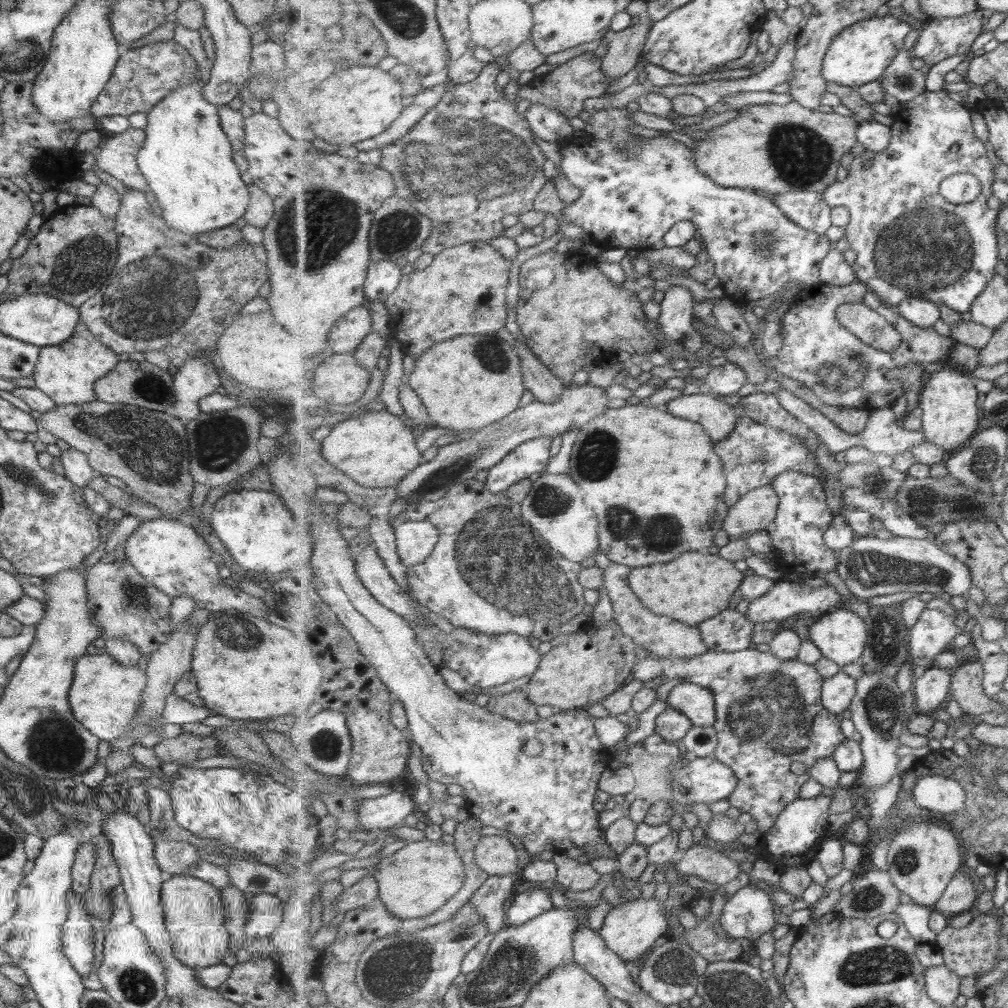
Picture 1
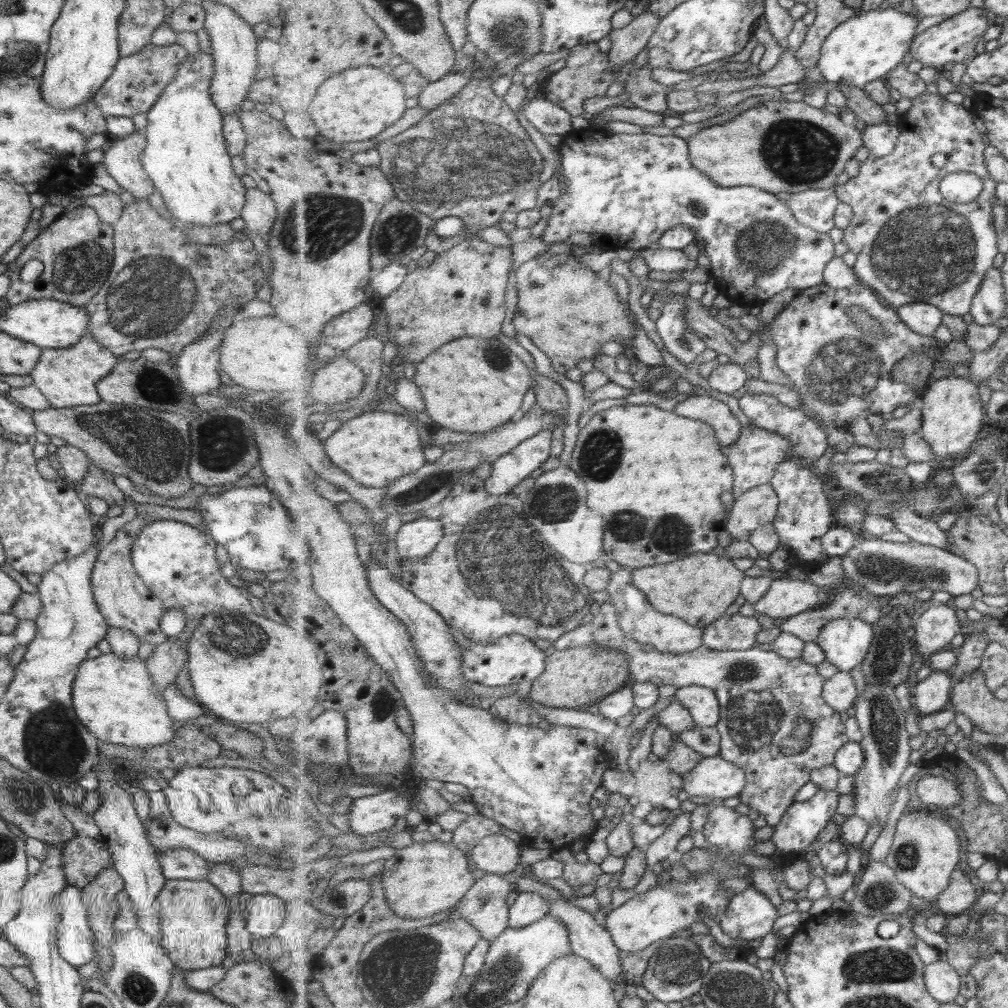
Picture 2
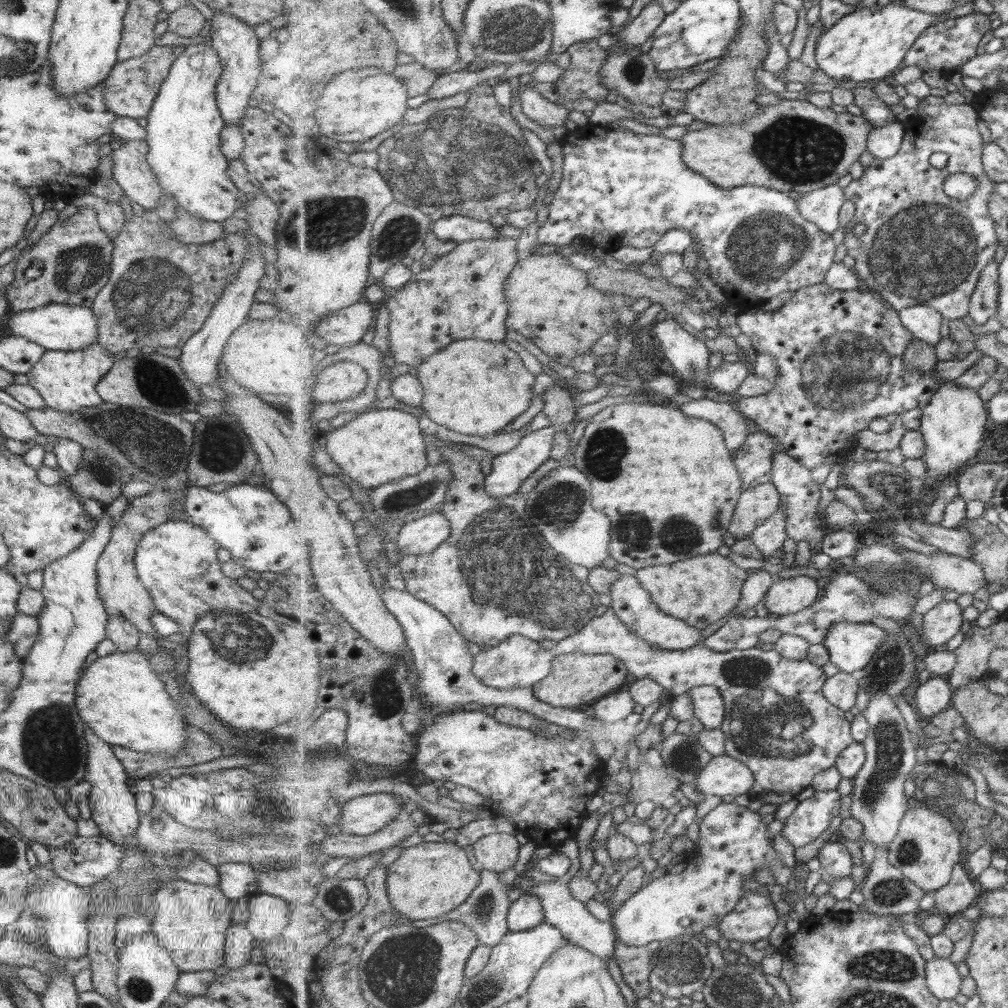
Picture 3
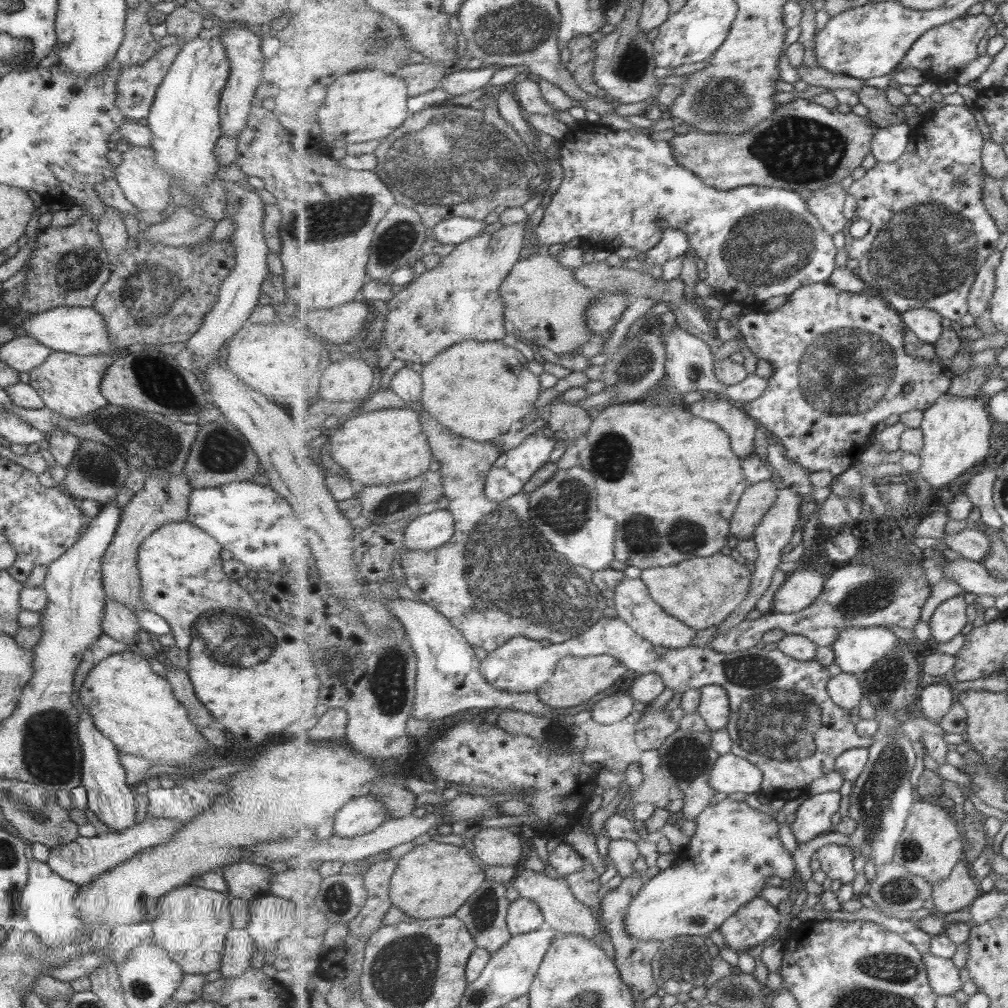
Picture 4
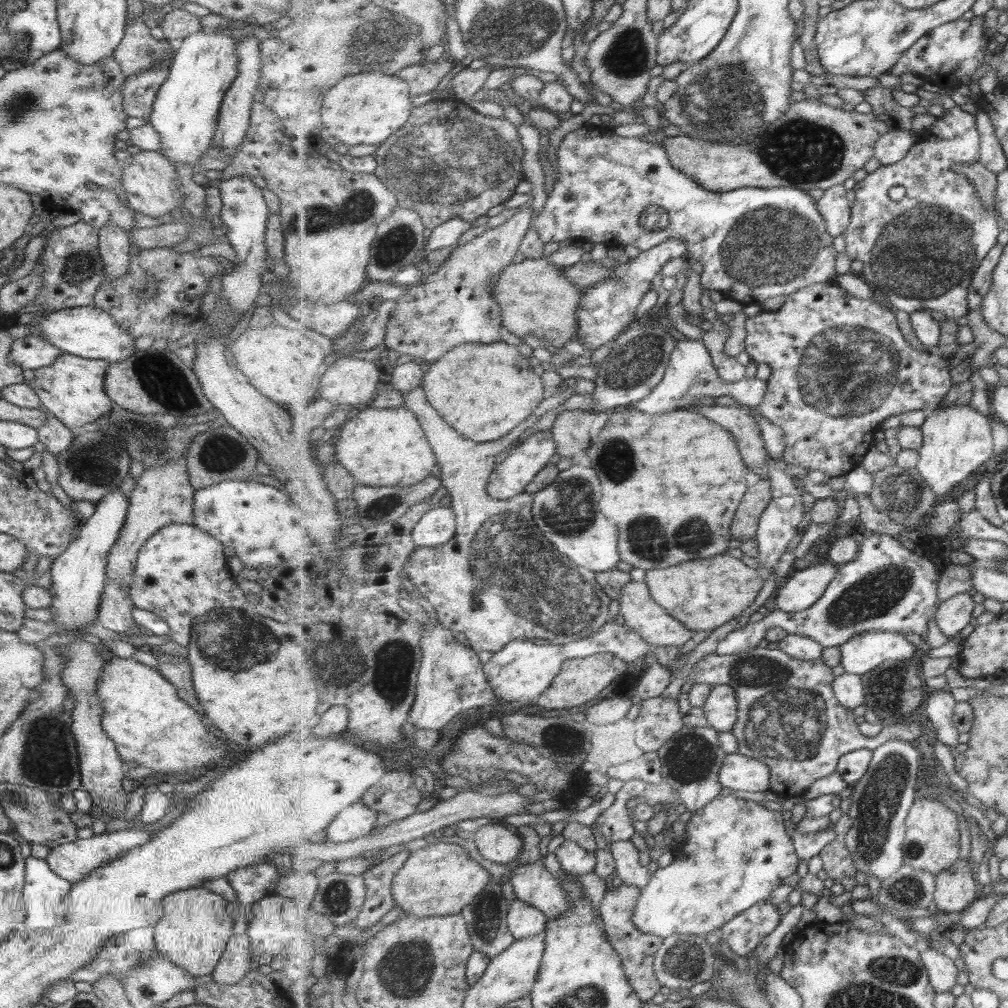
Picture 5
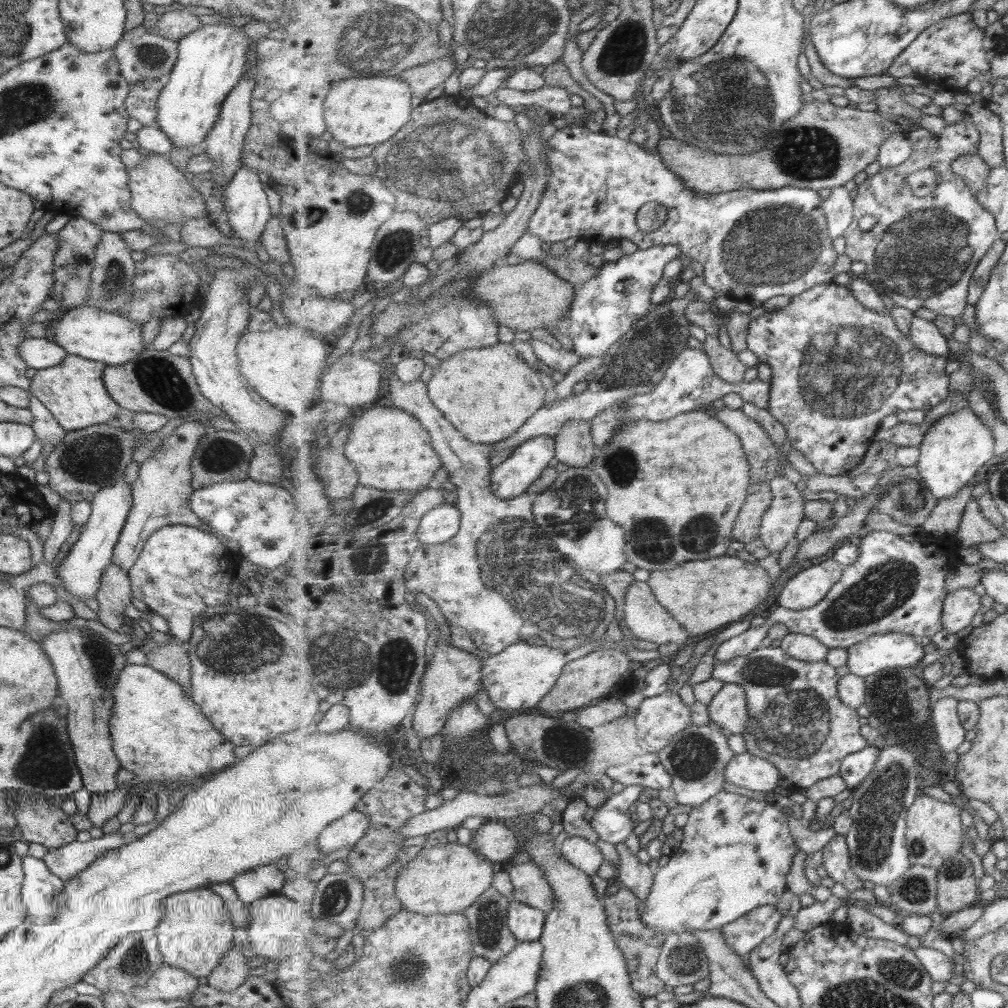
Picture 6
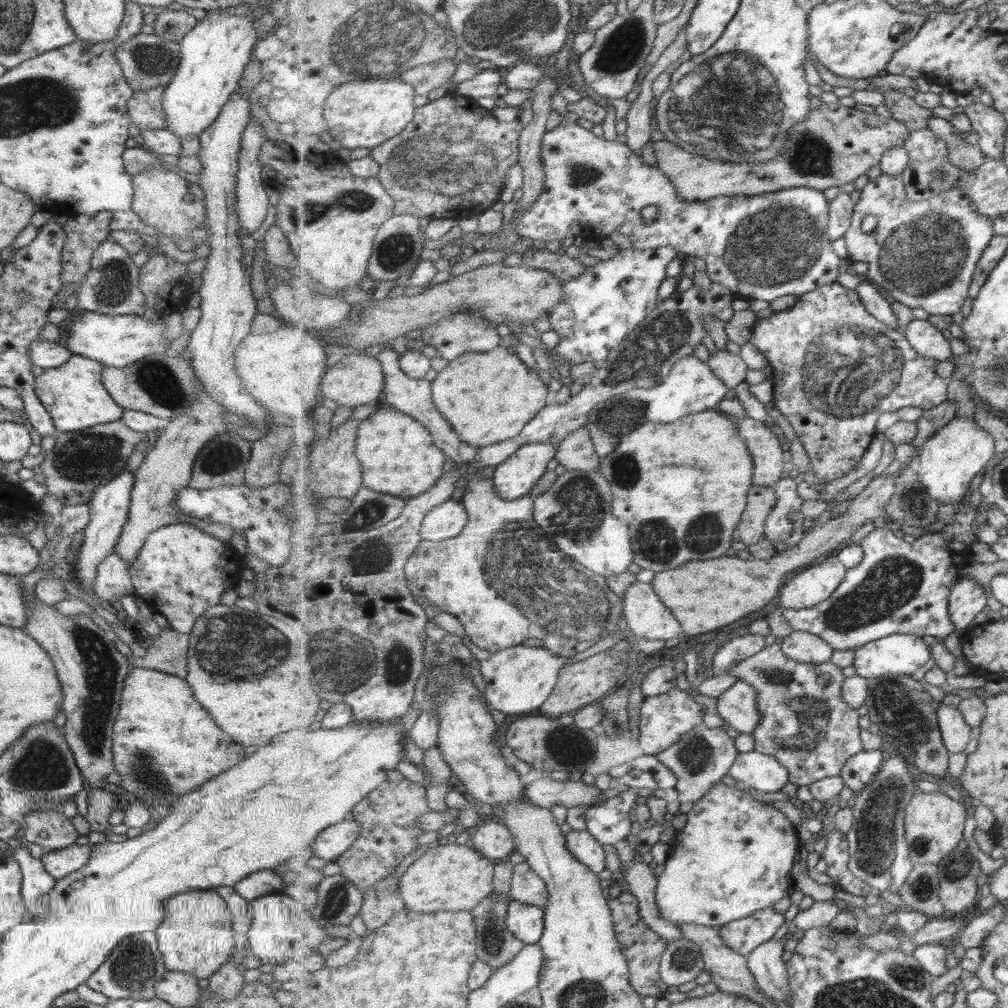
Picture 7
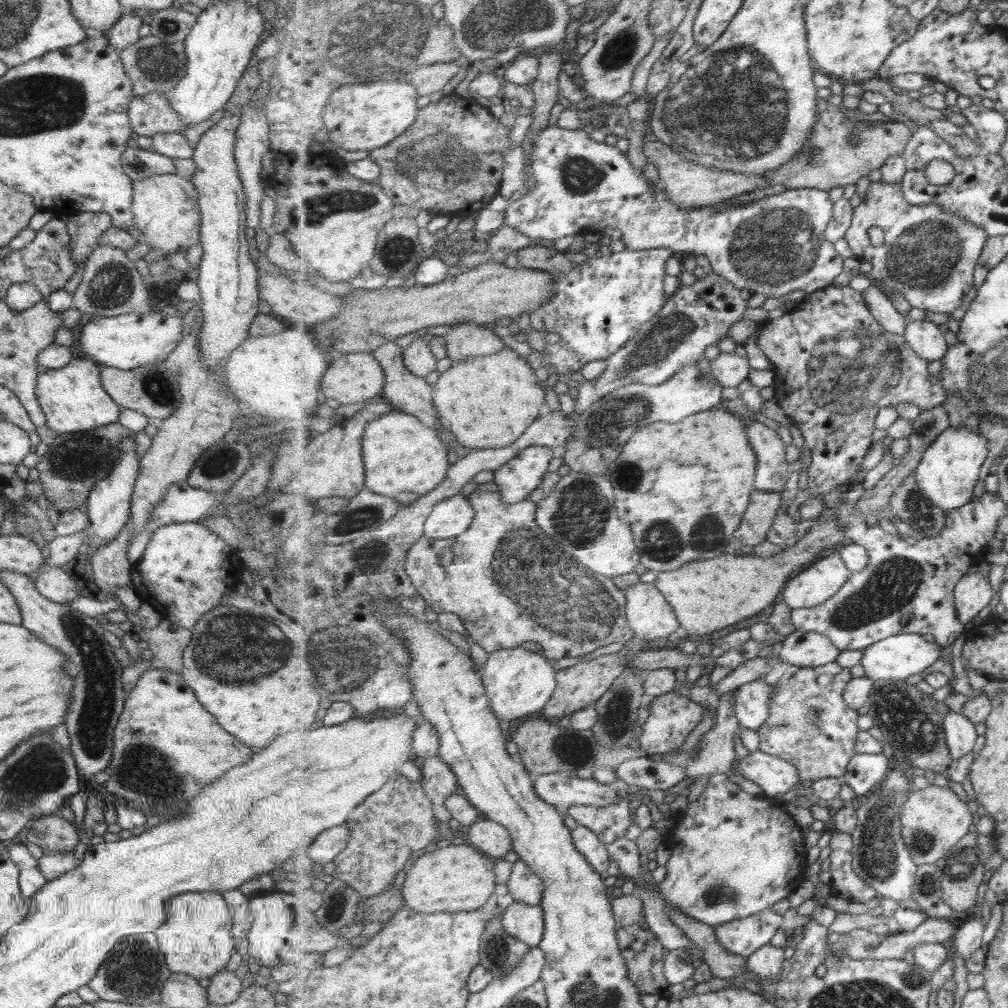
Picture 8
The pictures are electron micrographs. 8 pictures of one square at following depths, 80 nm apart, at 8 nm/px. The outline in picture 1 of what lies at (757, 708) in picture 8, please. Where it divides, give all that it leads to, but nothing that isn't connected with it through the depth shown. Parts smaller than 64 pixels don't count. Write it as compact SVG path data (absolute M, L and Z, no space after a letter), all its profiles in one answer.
M679 683L670 690L666 703L687 715L695 726L715 724L715 698L713 692L703 685Z

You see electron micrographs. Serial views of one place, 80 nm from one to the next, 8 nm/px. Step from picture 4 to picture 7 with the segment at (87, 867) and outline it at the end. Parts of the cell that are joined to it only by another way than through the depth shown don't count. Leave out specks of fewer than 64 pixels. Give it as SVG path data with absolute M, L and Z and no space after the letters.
M71 843L68 847L46 851L41 855L45 872L55 880L61 880L70 872L75 872L89 860L93 843L79 845Z

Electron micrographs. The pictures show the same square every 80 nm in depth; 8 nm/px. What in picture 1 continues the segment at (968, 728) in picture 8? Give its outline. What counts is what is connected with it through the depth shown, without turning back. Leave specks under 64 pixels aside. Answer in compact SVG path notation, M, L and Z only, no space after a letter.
M935 665L928 667L920 677L915 678L914 697L917 714L931 714L944 708L951 696L951 683L952 670L942 669Z

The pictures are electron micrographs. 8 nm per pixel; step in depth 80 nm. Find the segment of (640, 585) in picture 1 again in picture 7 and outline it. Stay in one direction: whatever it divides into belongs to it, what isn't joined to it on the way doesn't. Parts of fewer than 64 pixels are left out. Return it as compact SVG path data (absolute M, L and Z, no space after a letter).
M948 400L935 408L924 410L923 416L916 423L917 437L911 443L917 450L915 457L913 457L916 461L901 465L893 475L886 474L886 476L872 479L861 493L854 497L852 503L841 516L817 521L813 527L807 528L804 537L795 546L787 548L771 559L740 560L737 556L725 556L725 558L709 560L709 562L707 560L691 562L691 564L683 564L683 568L677 568L677 570L657 573L651 582L655 592L658 593L659 598L667 605L667 608L671 609L675 618L683 624L685 635L705 634L705 632L729 626L731 622L737 622L739 618L744 618L751 612L761 610L763 606L767 606L777 596L777 592L779 592L779 588L781 588L781 584L789 572L793 572L799 567L808 566L810 562L815 562L817 557L826 557L831 550L840 549L846 545L851 534L855 534L865 524L865 520L882 516L889 524L895 526L892 516L887 514L887 504L896 492L895 480L901 476L903 470L916 468L918 456L923 450L923 446L933 436L936 436L939 430L943 430L956 417L955 414L957 414L955 403Z

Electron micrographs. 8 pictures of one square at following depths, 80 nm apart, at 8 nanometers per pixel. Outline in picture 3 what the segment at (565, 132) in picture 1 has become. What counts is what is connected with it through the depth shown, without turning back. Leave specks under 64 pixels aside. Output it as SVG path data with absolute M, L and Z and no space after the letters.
M521 86L520 93L522 112L529 119L543 127L565 126L570 111L567 107L544 98L536 86L532 88L531 86Z

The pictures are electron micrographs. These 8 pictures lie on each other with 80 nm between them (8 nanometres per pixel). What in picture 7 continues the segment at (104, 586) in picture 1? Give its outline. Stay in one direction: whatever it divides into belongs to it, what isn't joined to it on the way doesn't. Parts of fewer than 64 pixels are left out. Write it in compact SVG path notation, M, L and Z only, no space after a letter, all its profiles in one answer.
M194 379L194 402L181 416L171 418L163 422L161 434L157 437L155 446L141 465L134 472L133 486L130 492L130 506L128 509L127 522L122 526L114 553L127 563L127 566L135 563L139 549L143 546L146 536L157 528L168 524L187 523L201 530L217 540L227 542L233 534L233 530L209 520L199 520L183 513L178 513L173 508L175 497L181 489L189 485L191 470L197 452L217 434L226 433L227 422L223 413L227 410L217 404Z

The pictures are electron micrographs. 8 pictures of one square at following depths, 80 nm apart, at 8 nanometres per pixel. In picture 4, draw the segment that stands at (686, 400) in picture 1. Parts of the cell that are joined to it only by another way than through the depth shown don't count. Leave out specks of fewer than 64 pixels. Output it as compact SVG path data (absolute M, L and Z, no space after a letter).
M701 399L688 406L687 409L695 416L720 426L730 434L735 453L742 460L749 458L755 452L755 436L758 422L749 416L743 408L728 399L705 401Z

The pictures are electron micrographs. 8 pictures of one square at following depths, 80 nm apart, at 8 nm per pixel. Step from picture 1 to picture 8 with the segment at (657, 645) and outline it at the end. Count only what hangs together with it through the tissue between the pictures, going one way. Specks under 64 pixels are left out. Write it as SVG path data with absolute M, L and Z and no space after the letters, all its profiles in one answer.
M639 582L625 589L624 593L628 623L638 638L657 640L683 632L674 608L655 583Z

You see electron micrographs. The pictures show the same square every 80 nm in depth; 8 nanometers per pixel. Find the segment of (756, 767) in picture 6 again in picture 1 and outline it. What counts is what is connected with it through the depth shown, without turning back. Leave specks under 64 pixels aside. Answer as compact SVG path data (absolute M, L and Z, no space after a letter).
M693 757L693 760L689 761L687 764L681 765L674 772L673 780L670 784L672 787L671 796L677 803L681 804L701 804L701 802L707 805L715 802L716 800L723 800L723 798L728 798L728 796L734 792L739 784L738 776L735 774L733 768L729 768L723 761L717 760L713 757Z

